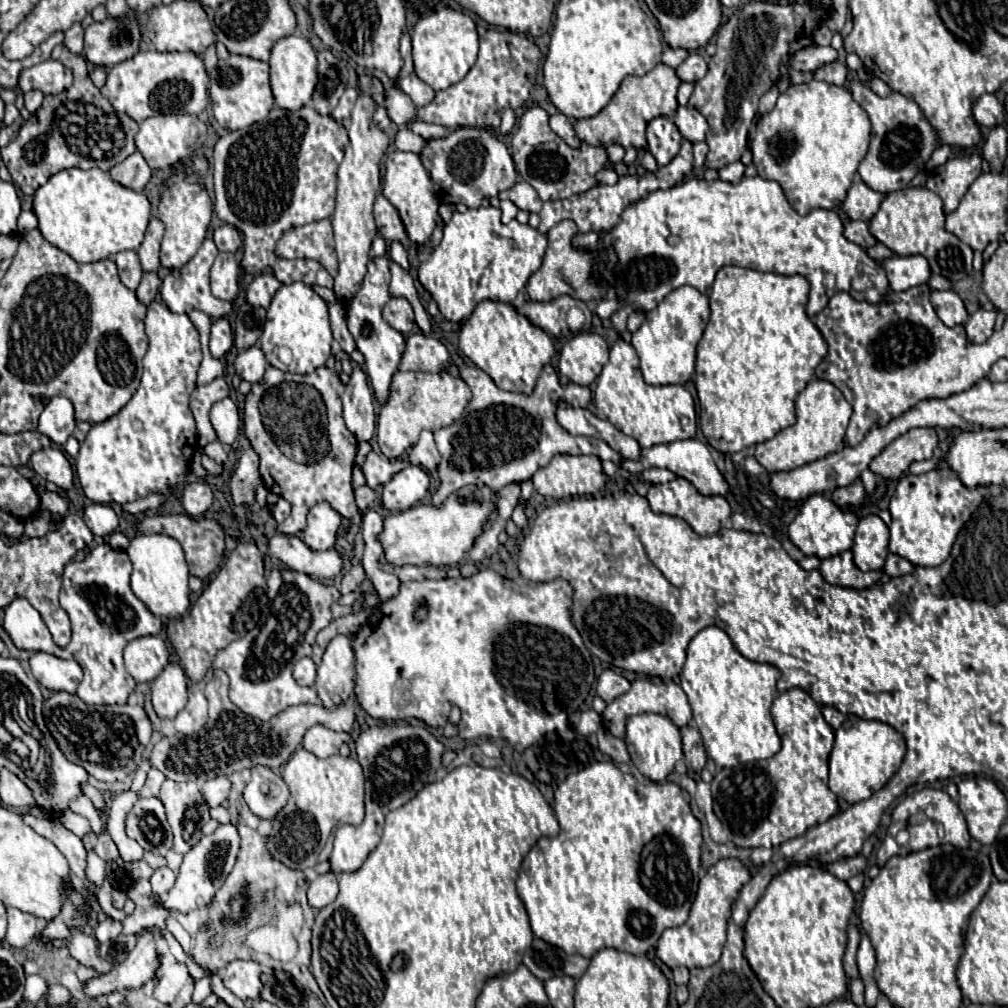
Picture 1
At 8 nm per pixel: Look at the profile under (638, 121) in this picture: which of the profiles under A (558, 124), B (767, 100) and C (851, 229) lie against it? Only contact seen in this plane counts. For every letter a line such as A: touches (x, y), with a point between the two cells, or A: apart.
A: touches (575, 132)
B: apart
C: apart

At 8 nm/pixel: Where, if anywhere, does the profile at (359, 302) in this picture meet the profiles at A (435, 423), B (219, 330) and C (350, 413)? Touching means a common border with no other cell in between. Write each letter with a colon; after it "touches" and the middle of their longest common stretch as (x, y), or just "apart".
A: touches (390, 387)
B: apart
C: touches (368, 381)

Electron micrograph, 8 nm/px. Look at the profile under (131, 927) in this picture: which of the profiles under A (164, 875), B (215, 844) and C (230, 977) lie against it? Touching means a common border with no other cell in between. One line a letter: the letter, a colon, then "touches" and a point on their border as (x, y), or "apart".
A: touches (153, 891)
B: touches (164, 906)
C: apart

